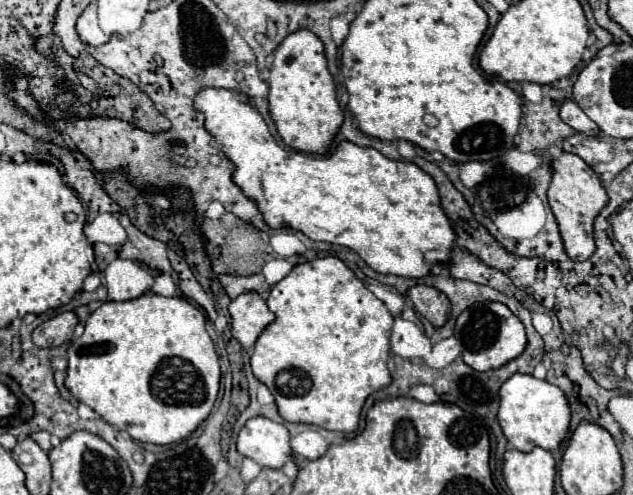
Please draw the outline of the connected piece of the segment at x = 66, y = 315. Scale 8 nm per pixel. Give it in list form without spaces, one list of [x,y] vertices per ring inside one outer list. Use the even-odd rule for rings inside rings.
[[[62,312],[46,322],[42,322],[34,334],[32,340],[40,348],[50,348],[50,346],[60,346],[64,344],[72,334],[78,324],[78,316],[74,312]]]

